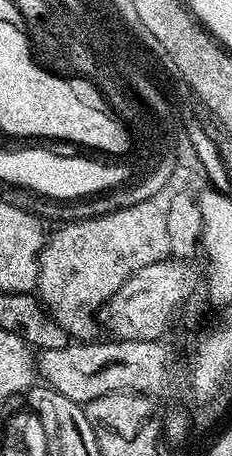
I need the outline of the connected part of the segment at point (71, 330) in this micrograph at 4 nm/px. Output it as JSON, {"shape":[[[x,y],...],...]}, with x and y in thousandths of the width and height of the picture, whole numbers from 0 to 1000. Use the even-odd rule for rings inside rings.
{"shape":[[[647,436],[539,461],[379,482],[276,489],[198,520],[168,550],[159,647],[203,686],[323,750],[392,750],[431,735],[427,680],[504,636],[625,583],[724,568],[728,520],[716,469]]]}

